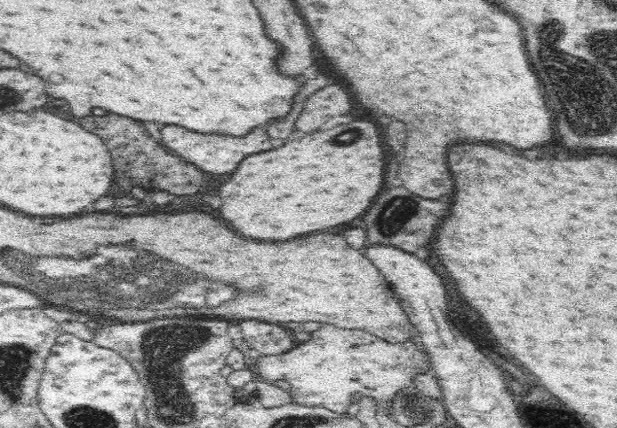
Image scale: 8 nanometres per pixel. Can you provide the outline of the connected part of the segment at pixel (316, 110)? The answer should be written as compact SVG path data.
M332 82L308 95L303 103L304 106L296 117L296 135L316 131L330 118L348 114L350 104L354 102L348 98L348 90L342 84Z

